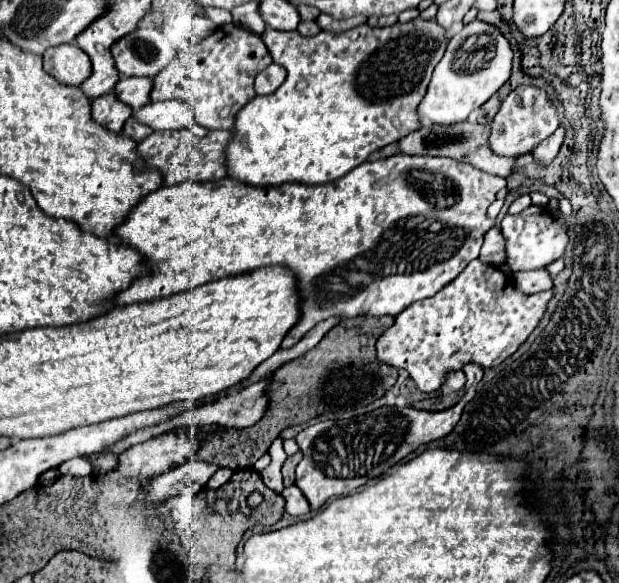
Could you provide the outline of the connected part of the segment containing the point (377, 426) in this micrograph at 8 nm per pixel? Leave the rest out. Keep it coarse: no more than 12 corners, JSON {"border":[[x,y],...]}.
{"border":[[477,394],[429,412],[385,406],[295,436],[295,484],[319,510],[427,442],[445,438]]}

